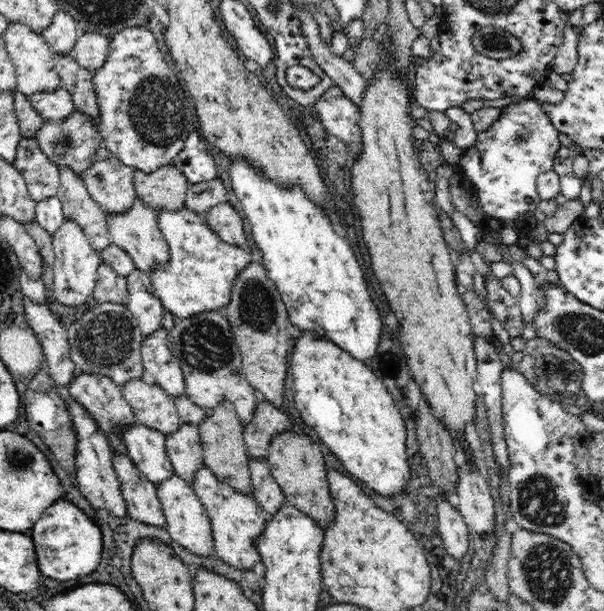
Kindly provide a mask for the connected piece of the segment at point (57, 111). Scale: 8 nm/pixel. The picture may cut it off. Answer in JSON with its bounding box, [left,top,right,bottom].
[28,86,75,121]

